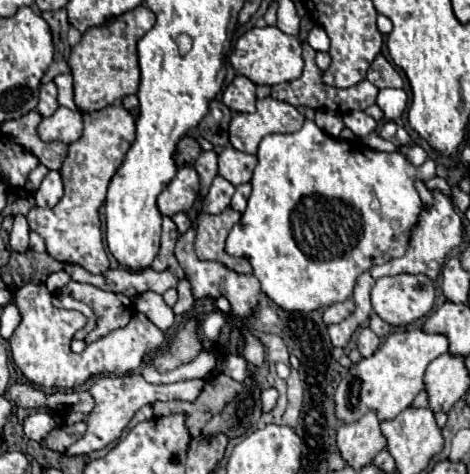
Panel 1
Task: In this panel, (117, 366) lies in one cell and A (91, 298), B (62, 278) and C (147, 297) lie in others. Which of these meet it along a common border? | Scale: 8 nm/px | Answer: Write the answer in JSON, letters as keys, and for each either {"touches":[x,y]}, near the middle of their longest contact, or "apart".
{"A":{"touches":[114,330]},"B":{"touches":[49,289]},"C":{"touches":[150,320]}}

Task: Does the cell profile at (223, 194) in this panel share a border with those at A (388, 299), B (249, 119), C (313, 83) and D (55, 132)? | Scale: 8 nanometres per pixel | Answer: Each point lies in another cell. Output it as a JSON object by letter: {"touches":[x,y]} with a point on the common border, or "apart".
{"A":"apart","B":"apart","C":"apart","D":"apart"}

